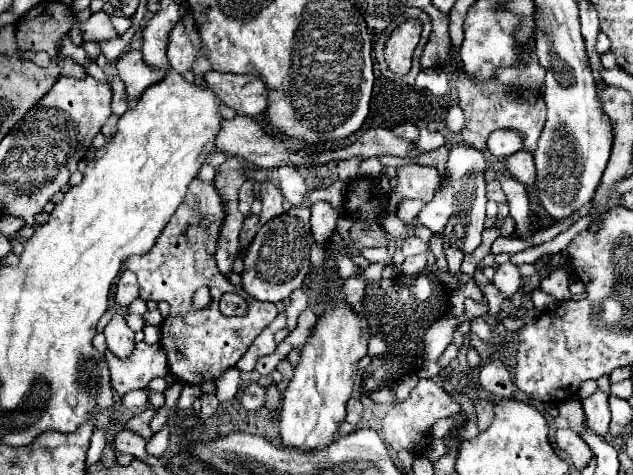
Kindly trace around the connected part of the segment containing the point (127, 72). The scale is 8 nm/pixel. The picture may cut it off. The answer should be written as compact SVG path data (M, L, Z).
M128 51L124 53L124 57L118 59L116 63L118 67L118 75L126 85L126 95L128 95L128 107L134 107L140 99L140 95L144 93L146 87L162 81L162 73L160 71L152 71L144 61L142 61L142 53L140 51Z

